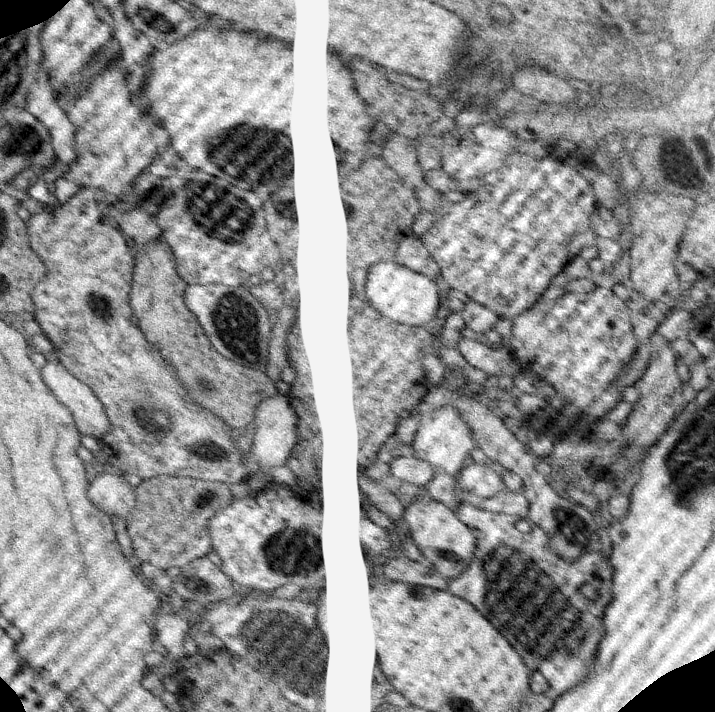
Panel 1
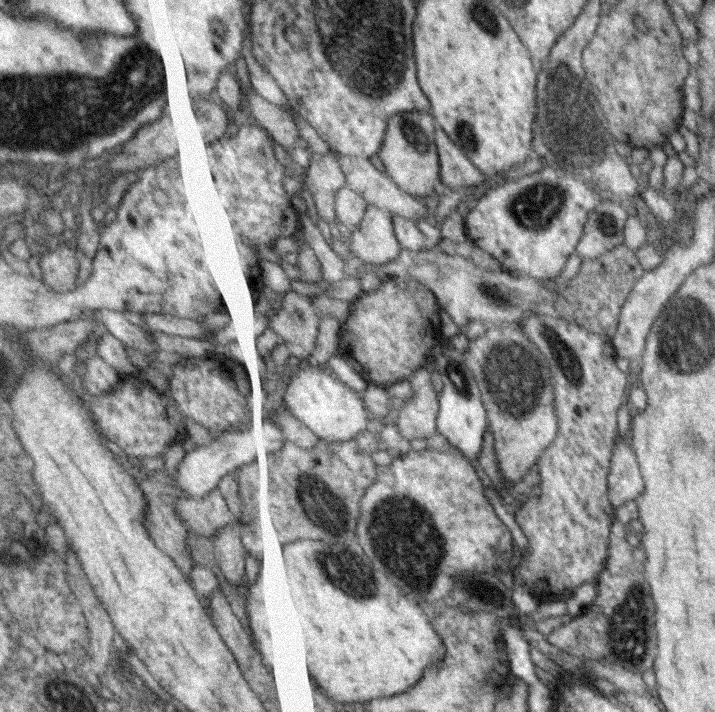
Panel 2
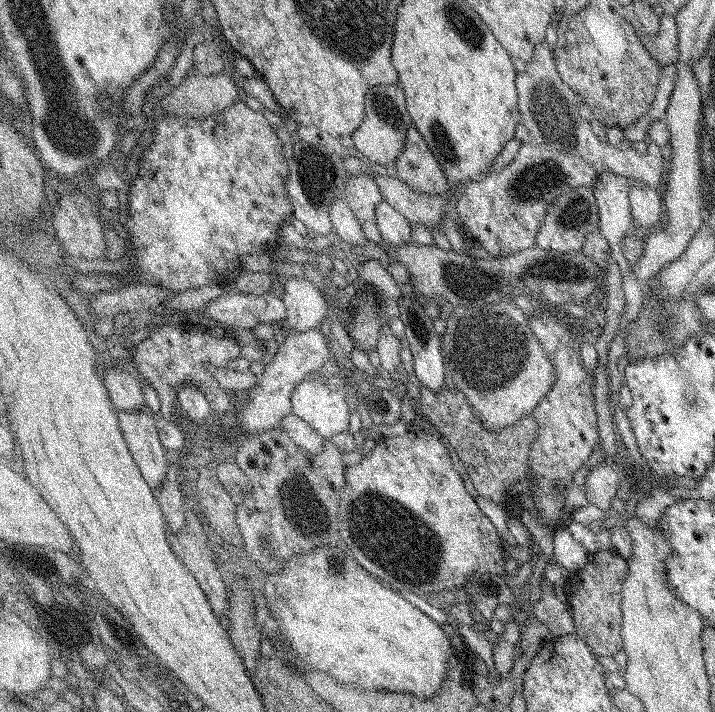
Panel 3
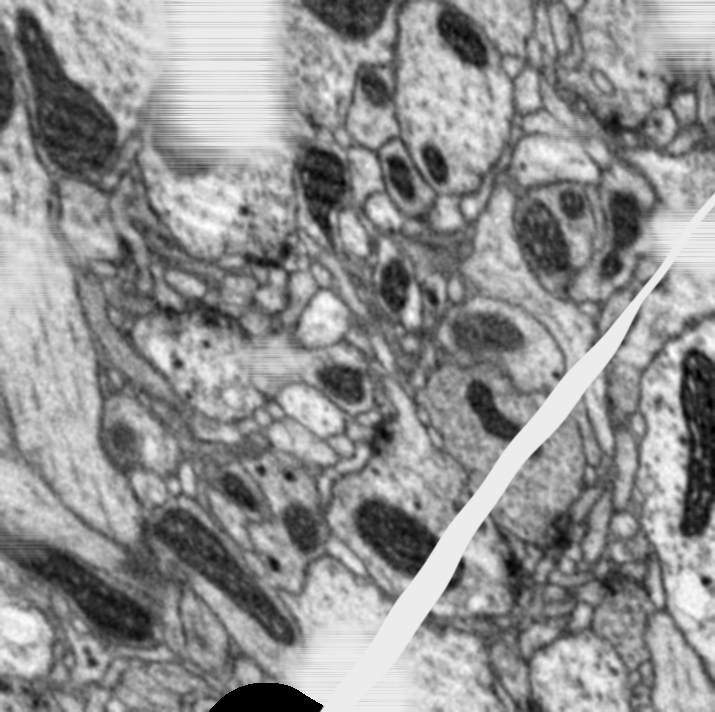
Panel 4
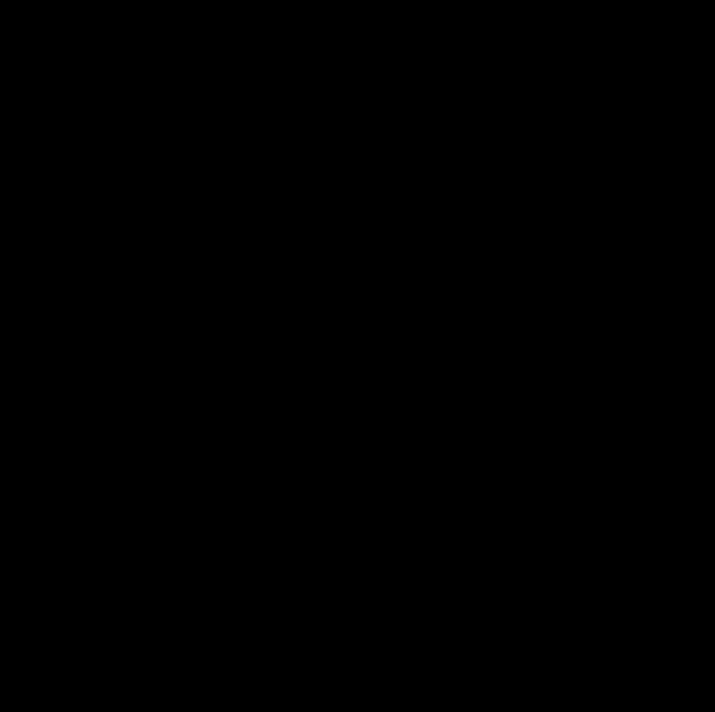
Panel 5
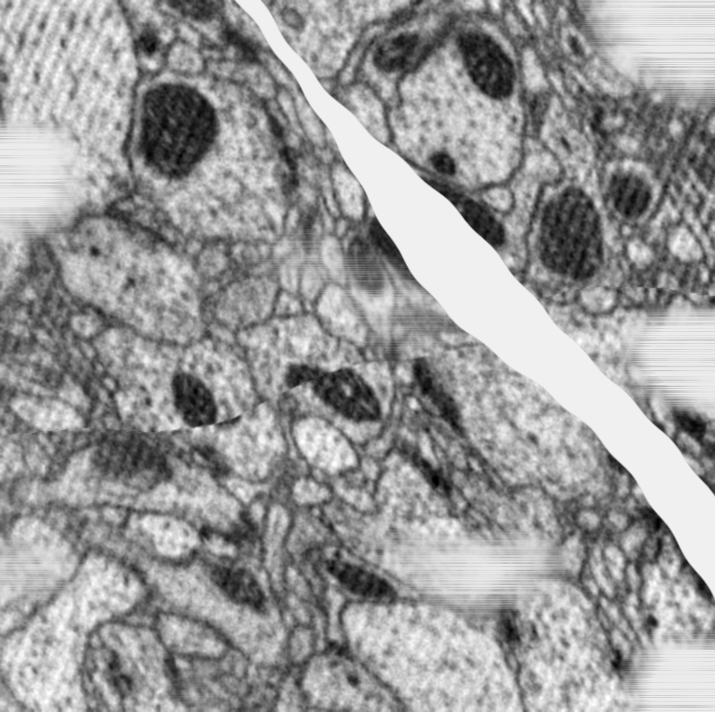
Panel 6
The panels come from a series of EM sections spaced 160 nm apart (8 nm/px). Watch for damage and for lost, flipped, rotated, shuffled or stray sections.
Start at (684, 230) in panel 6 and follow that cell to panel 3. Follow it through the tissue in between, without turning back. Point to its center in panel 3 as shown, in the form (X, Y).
(646, 205)

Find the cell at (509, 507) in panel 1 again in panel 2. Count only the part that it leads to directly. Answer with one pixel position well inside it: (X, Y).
(378, 190)

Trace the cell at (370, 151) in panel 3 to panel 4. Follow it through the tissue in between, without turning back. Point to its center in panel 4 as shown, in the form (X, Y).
(372, 121)

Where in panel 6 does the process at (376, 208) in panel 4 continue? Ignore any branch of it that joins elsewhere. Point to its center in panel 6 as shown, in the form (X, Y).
(350, 191)

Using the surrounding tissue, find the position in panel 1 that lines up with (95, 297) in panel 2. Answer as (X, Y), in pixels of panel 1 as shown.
(619, 287)

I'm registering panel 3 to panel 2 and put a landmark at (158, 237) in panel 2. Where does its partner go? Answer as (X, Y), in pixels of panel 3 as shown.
(166, 223)

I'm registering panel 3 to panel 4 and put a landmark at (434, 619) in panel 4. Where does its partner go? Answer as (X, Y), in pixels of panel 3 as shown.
(414, 598)

